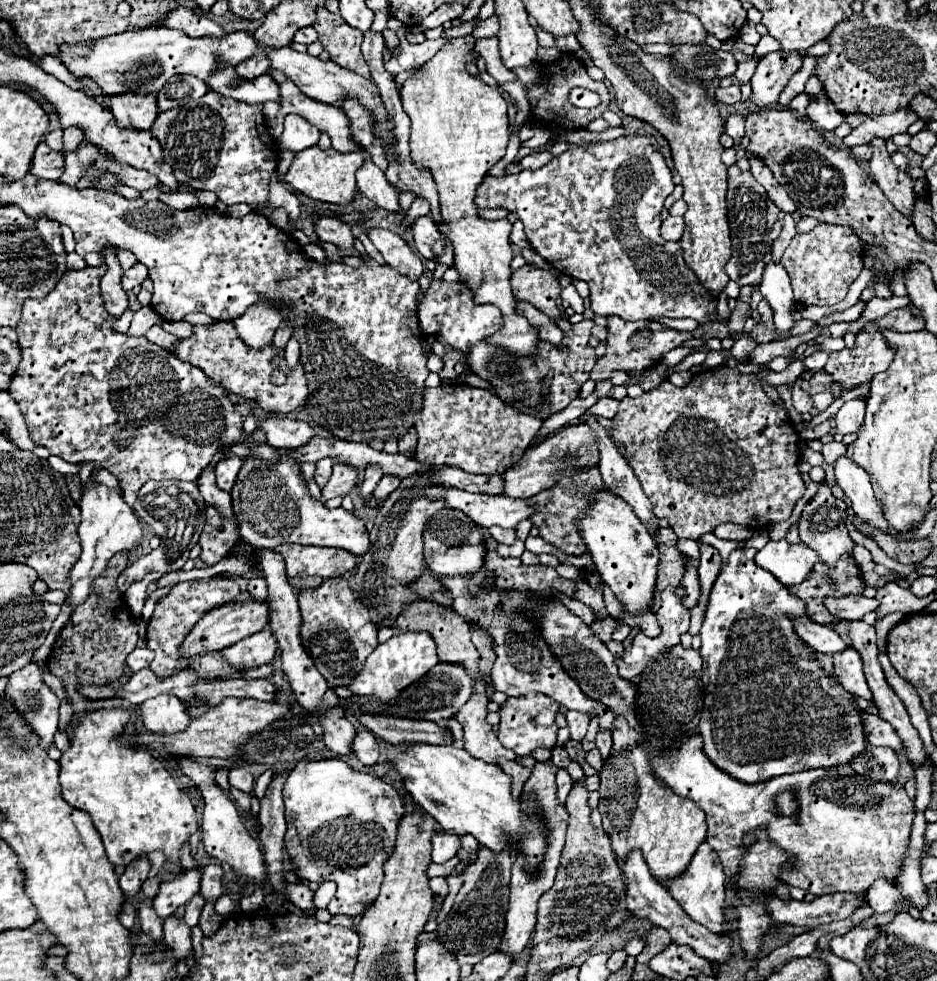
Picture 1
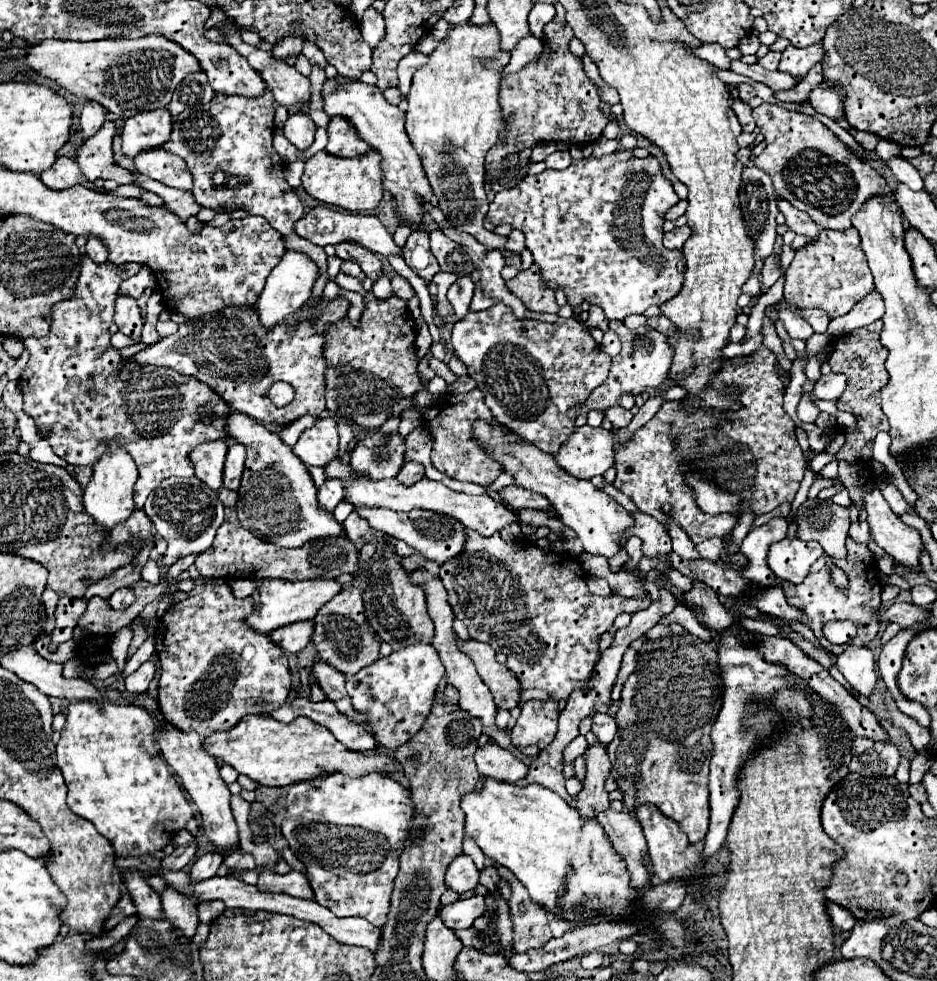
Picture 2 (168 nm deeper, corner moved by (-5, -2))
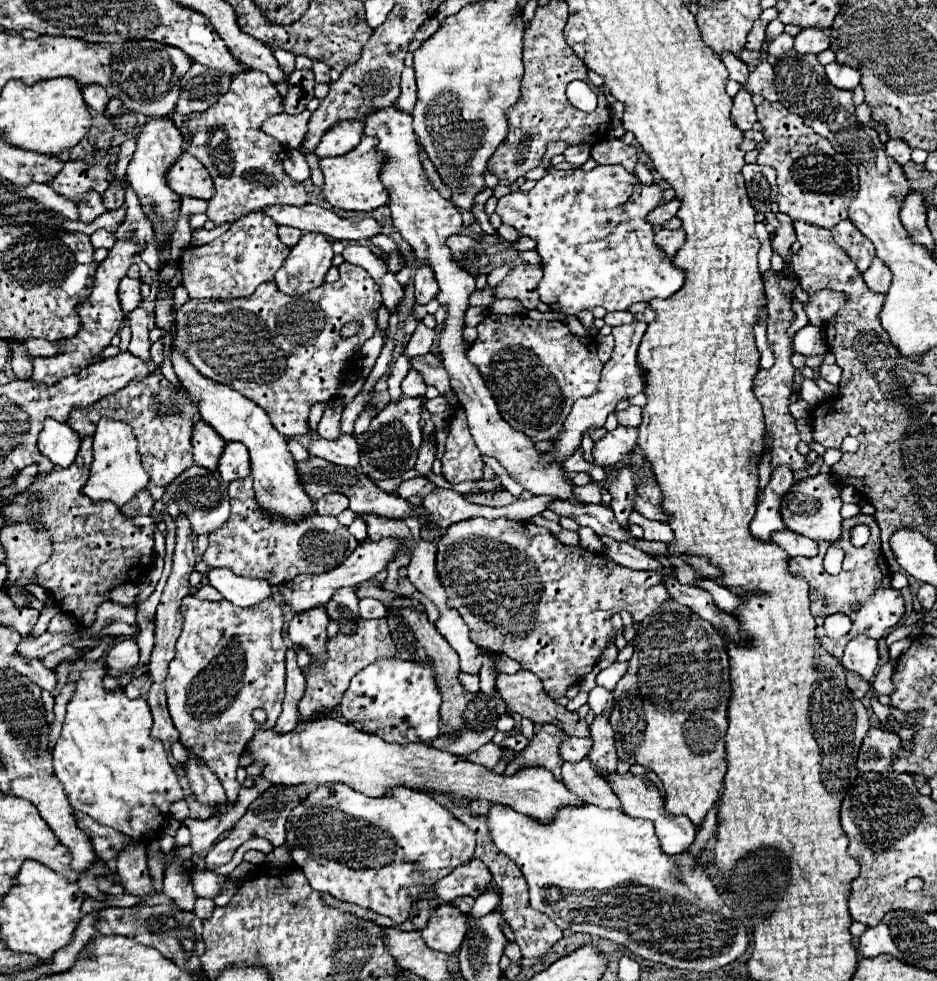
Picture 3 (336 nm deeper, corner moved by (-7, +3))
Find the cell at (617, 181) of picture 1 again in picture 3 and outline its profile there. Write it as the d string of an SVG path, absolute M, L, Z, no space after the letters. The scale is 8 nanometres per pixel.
M596 166L592 172L584 170L552 170L536 182L530 192L512 192L502 196L496 214L504 224L514 226L522 236L538 240L538 254L542 258L544 278L538 284L540 300L564 314L578 314L604 306L608 312L626 310L636 302L650 302L652 298L668 298L684 284L684 270L676 268L672 260L652 242L654 230L646 222L646 214L662 202L662 188L658 184L646 186L622 166Z

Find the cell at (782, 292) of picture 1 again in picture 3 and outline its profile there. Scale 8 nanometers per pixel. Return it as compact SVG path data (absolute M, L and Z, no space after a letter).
M804 326L794 334L794 352L802 356L824 356L828 352L828 346L824 342L822 328L816 326Z

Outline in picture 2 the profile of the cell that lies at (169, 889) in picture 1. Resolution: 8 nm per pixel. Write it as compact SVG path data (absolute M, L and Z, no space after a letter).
M206 853L206 855L202 855L202 857L196 859L196 863L192 865L192 871L190 871L192 883L198 883L198 881L202 881L202 879L214 877L220 865L222 865L222 855L218 855L218 853Z

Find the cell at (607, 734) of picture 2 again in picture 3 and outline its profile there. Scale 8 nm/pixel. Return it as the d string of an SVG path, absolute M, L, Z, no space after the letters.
M596 686L592 692L590 692L590 698L588 698L588 706L594 710L594 714L604 714L604 716L610 716L612 712L612 692L610 690L604 690L602 686Z

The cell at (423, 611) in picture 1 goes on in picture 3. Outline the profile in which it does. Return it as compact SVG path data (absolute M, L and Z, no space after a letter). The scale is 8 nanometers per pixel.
M520 670L516 674L498 674L496 676L496 686L502 696L502 700L508 706L508 712L520 714L522 718L532 720L534 724L554 724L560 730L566 730L568 736L590 736L588 722L578 716L578 712L570 712L564 706L558 706L542 688L542 682L528 670Z

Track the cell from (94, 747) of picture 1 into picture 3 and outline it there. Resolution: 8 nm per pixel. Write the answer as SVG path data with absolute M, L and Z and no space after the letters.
M84 658L76 660L68 682L74 682L74 692L70 702L66 704L66 718L62 726L62 734L54 746L54 774L64 784L66 796L74 810L92 816L96 822L104 826L112 826L136 840L148 840L162 826L162 816L168 814L170 804L182 800L184 792L178 784L178 776L170 764L170 758L160 742L150 736L152 714L146 700L130 700L124 690L110 692L104 688L102 680L108 674L108 668L102 660L84 662Z

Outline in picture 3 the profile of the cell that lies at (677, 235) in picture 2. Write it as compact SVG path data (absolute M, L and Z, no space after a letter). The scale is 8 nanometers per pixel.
M660 228L654 236L654 242L656 242L656 246L660 246L660 250L664 250L668 254L668 258L672 258L680 250L680 246L684 244L684 232Z

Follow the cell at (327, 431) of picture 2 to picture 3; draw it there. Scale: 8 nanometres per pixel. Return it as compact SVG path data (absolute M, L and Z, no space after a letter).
M342 434L338 440L332 440L332 442L324 440L320 436L314 436L312 446L310 446L310 454L324 458L332 464L346 466L346 468L356 468L360 462L358 444L352 434Z

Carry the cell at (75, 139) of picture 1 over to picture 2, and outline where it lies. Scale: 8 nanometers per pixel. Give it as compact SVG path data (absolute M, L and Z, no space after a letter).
M98 103L84 105L82 113L80 113L80 135L84 139L92 137L102 127L104 115L106 115L106 109L102 105L98 105Z

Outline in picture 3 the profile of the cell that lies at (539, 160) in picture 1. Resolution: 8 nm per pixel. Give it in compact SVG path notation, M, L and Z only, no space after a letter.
M580 144L580 146L570 146L566 148L564 156L570 164L584 164L588 158L590 158L590 152L592 152L592 144Z

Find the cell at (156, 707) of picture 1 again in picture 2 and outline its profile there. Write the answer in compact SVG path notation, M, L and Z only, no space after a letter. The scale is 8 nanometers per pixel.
M162 719L160 731L158 731L158 745L166 759L166 763L176 771L176 775L182 779L184 789L192 797L192 801L198 805L198 811L202 815L202 827L206 837L214 847L218 847L222 853L232 853L240 849L238 839L238 825L232 815L230 807L230 789L220 777L220 767L214 757L210 757L206 751L202 751L202 737L196 731L178 731L172 723L166 723Z

